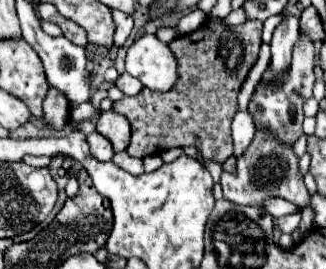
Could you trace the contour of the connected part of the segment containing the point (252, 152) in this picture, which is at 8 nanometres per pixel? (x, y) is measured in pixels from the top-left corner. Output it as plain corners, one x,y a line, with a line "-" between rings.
264,129
256,131
250,147
246,149
246,155
242,155
242,159
236,159
236,171
222,173
222,191
226,201
252,207
262,207
270,197
282,197
302,211
310,201
302,175
298,173
298,157
294,149
278,143
278,139
268,135

